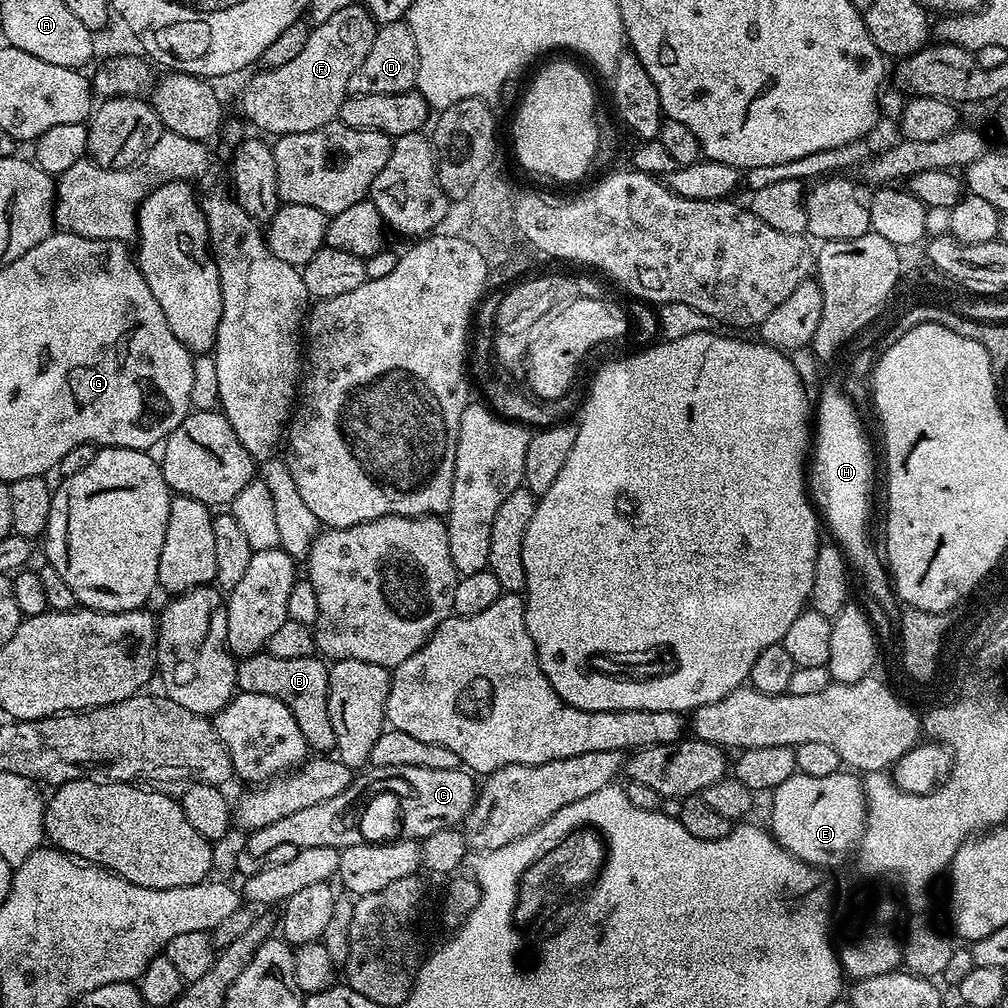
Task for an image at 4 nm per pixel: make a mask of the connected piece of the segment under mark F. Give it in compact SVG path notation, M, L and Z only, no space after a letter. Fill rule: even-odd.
M360 2L348 4L345 8L330 13L320 25L312 28L310 38L306 38L306 46L291 62L286 62L286 66L278 66L278 70L257 71L257 76L249 78L248 85L244 88L243 119L260 131L257 133L267 134L272 138L286 134L306 134L310 130L318 130L333 123L339 117L342 102L349 97L350 77L354 70L358 70L358 66L362 66L366 54L370 54L370 46L374 46L377 27L376 19Z

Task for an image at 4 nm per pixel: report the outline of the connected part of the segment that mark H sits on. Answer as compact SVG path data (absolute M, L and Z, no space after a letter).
M843 387L828 388L814 404L814 447L810 452L810 496L822 517L823 523L832 531L831 539L844 553L849 565L860 571L868 592L884 608L895 609L898 597L890 583L885 561L876 553L872 540L868 537L868 515L872 512L872 448L868 445L868 436L860 425L857 405Z

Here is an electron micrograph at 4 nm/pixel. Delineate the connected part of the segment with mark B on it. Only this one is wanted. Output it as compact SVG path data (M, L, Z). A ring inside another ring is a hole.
M267 650L245 656L236 665L236 686L239 691L250 694L270 694L278 698L294 714L294 722L298 722L298 730L302 730L302 738L306 738L309 749L316 754L328 754L336 747L334 742L334 726L330 726L330 710L328 709L328 669L329 665L316 656L306 658L274 658Z

